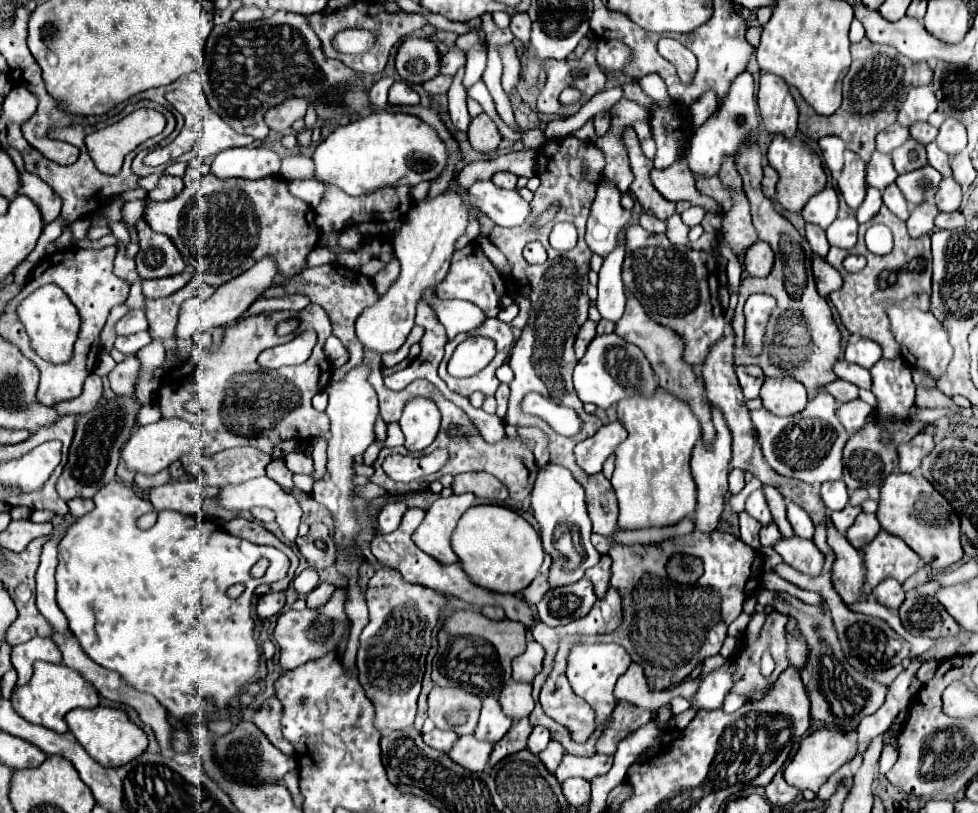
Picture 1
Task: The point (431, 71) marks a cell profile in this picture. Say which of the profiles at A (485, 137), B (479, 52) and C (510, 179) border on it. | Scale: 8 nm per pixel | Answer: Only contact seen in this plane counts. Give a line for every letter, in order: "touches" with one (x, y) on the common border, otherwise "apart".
A: apart
B: apart
C: apart

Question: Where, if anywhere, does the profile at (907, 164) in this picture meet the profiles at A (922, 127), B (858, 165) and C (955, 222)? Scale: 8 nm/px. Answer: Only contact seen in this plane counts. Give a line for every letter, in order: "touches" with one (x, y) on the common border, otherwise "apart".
A: touches (918, 140)
B: apart
C: apart

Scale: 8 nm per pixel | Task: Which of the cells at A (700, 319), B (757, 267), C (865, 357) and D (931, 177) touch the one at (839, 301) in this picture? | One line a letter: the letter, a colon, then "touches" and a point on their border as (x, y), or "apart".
A: apart
B: apart
C: touches (872, 339)
D: apart

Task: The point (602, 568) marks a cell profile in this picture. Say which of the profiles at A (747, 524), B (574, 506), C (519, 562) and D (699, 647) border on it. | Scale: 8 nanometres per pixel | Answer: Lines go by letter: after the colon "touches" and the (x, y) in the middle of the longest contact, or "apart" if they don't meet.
A: apart
B: touches (593, 565)
C: apart
D: touches (610, 568)

